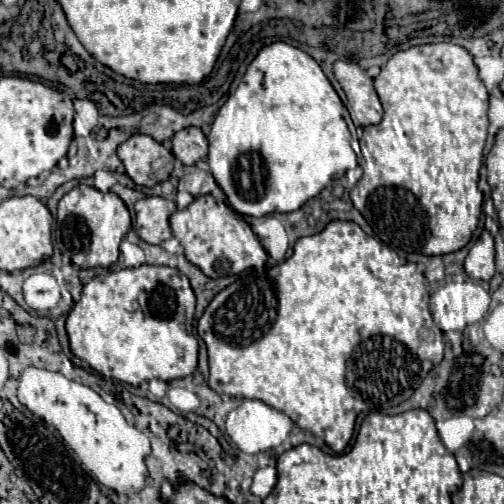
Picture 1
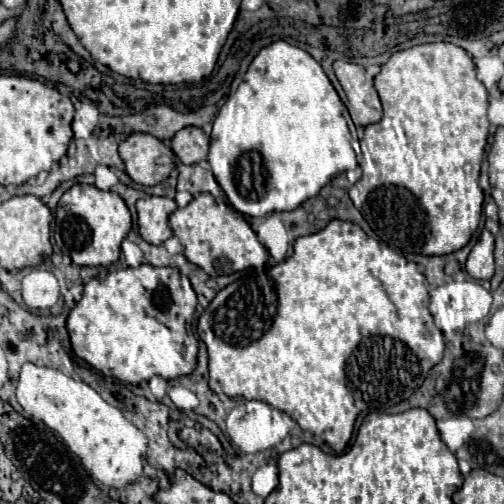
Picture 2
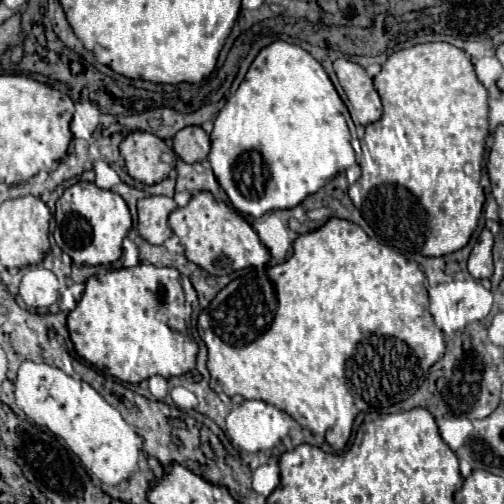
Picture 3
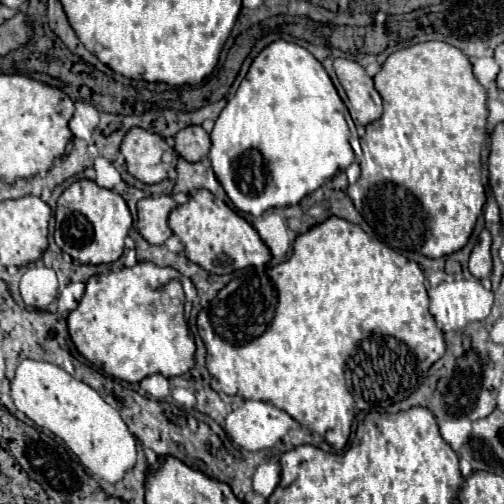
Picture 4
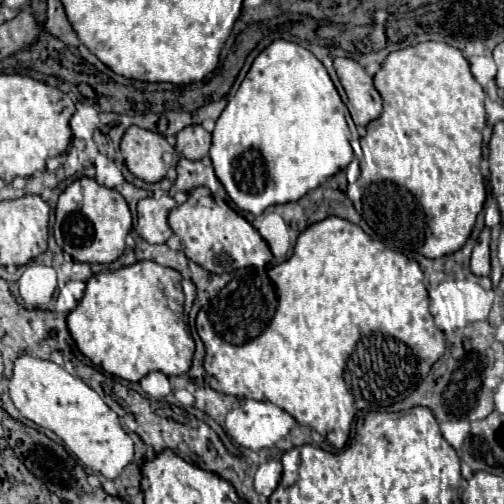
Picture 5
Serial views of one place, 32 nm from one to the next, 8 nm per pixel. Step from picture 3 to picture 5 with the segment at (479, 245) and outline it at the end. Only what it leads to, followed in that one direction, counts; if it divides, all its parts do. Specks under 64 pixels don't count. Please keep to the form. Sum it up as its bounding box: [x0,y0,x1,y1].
[470,228,490,276]

